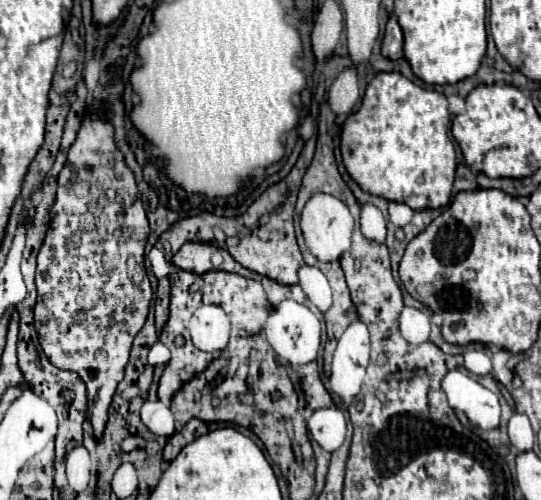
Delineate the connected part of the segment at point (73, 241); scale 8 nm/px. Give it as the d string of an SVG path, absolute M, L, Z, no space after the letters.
M87 113L79 127L77 139L69 149L67 165L57 177L57 199L51 207L51 223L47 237L37 255L37 303L35 303L35 329L39 343L49 361L67 371L75 371L87 385L87 401L91 411L93 433L103 433L107 409L117 383L129 359L131 343L143 327L149 313L151 285L143 265L143 249L149 237L147 215L135 185L133 171L125 165L123 155L113 143L113 125L101 115Z

